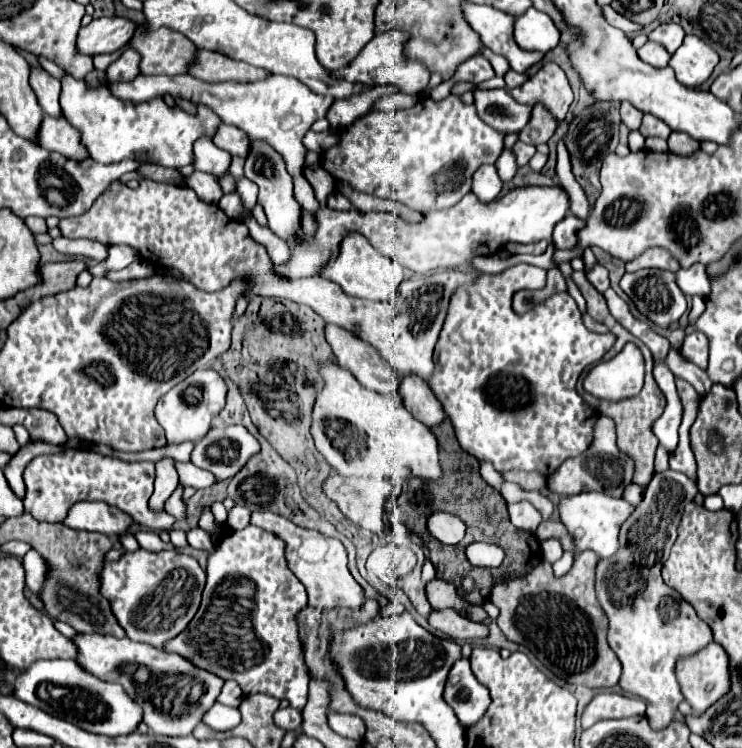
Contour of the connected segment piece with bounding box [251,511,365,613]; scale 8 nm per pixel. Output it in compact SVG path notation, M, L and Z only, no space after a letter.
M255 511L251 515L251 523L265 531L277 533L287 543L285 557L287 557L289 569L305 585L307 595L309 595L309 607L319 609L321 613L327 613L339 607L347 607L353 611L359 611L363 607L365 593L347 569L347 551L341 541L333 537L325 537L323 533L317 533L315 529L299 527L293 521L279 517L277 513L271 513L271 511Z

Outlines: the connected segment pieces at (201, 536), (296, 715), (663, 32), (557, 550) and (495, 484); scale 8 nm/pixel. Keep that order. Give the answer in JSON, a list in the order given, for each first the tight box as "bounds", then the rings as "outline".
[{"bounds":[187,527,213,551],"outline":[[[201,527],[189,529],[189,531],[187,531],[187,541],[189,541],[191,547],[195,547],[195,549],[205,549],[205,551],[209,551],[211,545],[213,545],[213,543],[211,543],[211,533],[205,531],[205,529],[201,529]]]},{"bounds":[275,707,301,731],"outline":[[[285,707],[285,709],[279,709],[275,713],[275,723],[289,731],[289,729],[301,729],[301,711],[293,709],[293,707]]]},{"bounds":[649,23,685,53],"outline":[[[675,23],[659,25],[655,31],[649,33],[649,39],[653,43],[663,45],[669,53],[677,51],[677,47],[683,43],[683,37],[685,37],[685,31],[681,29],[681,25],[675,25]]]},{"bounds":[541,539,563,563],"outline":[[[547,539],[541,543],[541,551],[543,551],[543,559],[549,563],[555,563],[563,557],[563,549],[561,543],[557,539]]]},{"bounds":[481,463,505,491],"outline":[[[481,463],[481,475],[483,475],[483,479],[485,479],[493,489],[501,491],[501,485],[505,483],[505,479],[501,477],[501,473],[499,473],[499,471],[495,471],[491,465]]]}]

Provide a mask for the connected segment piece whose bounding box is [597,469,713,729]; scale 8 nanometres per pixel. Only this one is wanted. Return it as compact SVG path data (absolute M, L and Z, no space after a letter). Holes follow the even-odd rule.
M667 469L663 473L655 473L651 483L647 485L643 503L637 505L637 511L627 519L627 523L621 529L619 553L613 559L601 559L597 565L597 599L609 617L609 637L607 639L609 639L611 649L615 651L615 655L619 657L619 661L623 665L623 675L621 675L619 685L623 687L625 693L637 695L647 701L647 719L653 729L665 729L667 725L671 725L675 711L679 709L679 703L685 701L681 687L677 683L677 675L675 675L677 661L681 657L699 653L701 649L705 649L705 645L709 645L713 641L713 633L711 633L709 625L703 619L699 619L695 609L675 589L667 587L661 579L661 563L669 557L669 551L677 538L677 525L679 525L684 505L693 501L695 493L697 493L695 483L689 481L683 473L671 471L671 469ZM655 501L661 501L661 525L649 525L653 511L657 507ZM659 531L667 531L665 543L647 539L647 537L661 535ZM631 533L637 533L637 537L631 539Z

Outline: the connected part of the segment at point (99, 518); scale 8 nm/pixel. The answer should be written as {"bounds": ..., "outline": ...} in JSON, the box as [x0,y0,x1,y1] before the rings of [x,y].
{"bounds":[65,503,135,537],"outline":[[[75,503],[73,509],[69,509],[65,525],[71,525],[73,529],[83,531],[97,531],[109,537],[121,537],[129,531],[131,525],[135,525],[133,517],[127,513],[121,513],[121,509],[113,509],[111,505],[103,503]]]}

